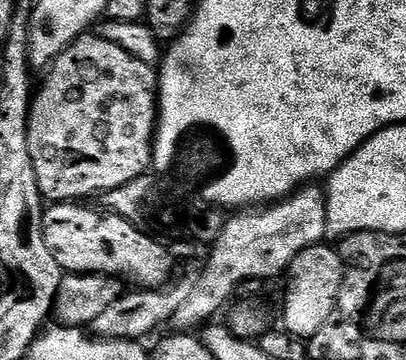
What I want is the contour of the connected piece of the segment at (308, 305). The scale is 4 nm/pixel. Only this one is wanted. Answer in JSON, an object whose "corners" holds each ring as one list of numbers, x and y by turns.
{"corners":[[328,243,306,247,306,251,302,251,294,259,287,271,286,280,288,294,284,297,283,328,301,339,312,337,336,309,340,288,344,286,344,261,339,252,333,246,331,249]]}

